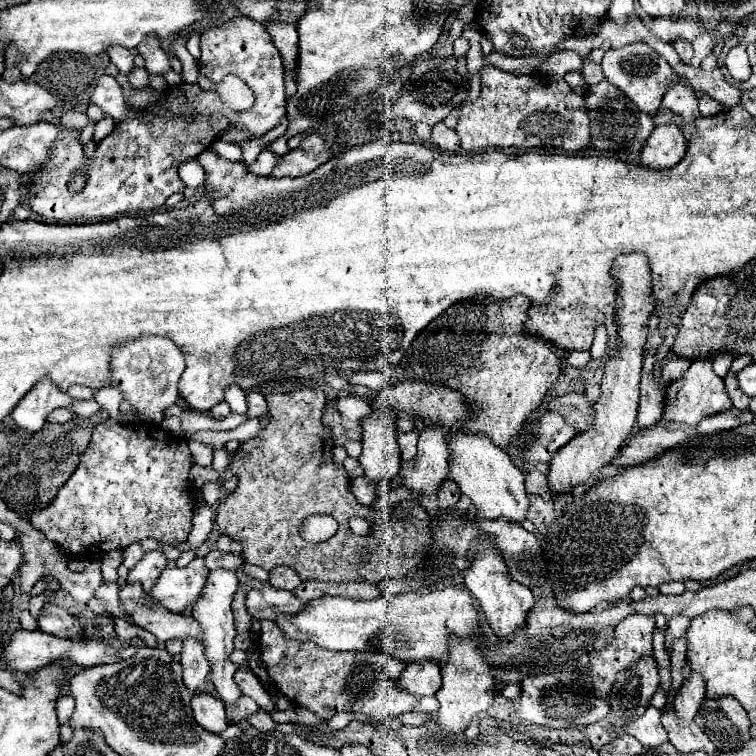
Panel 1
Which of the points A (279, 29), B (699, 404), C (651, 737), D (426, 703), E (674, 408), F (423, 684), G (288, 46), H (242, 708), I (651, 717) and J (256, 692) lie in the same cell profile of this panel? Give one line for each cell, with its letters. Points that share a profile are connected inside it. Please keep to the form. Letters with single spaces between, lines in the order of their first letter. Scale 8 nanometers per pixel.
A G
B E
C I
D
F
H
J

